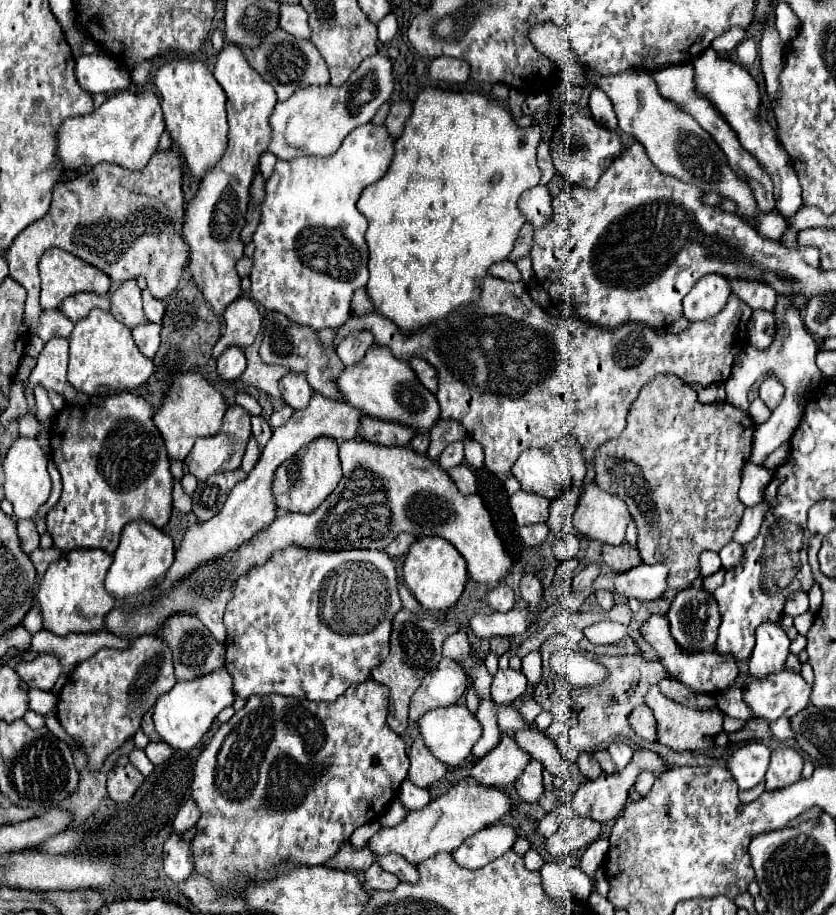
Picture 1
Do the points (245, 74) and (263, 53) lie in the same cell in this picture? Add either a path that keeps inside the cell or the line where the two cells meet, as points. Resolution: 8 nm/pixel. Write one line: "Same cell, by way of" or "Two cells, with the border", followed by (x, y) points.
Two cells, with the border (237, 45), (237, 49), (242, 51), (250, 66), (268, 84), (272, 85), (277, 96), (277, 102)

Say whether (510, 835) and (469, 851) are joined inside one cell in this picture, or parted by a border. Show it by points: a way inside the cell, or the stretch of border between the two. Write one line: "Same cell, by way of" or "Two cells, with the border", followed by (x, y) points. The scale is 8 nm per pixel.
Same cell, by way of (478, 842), (472, 853)

